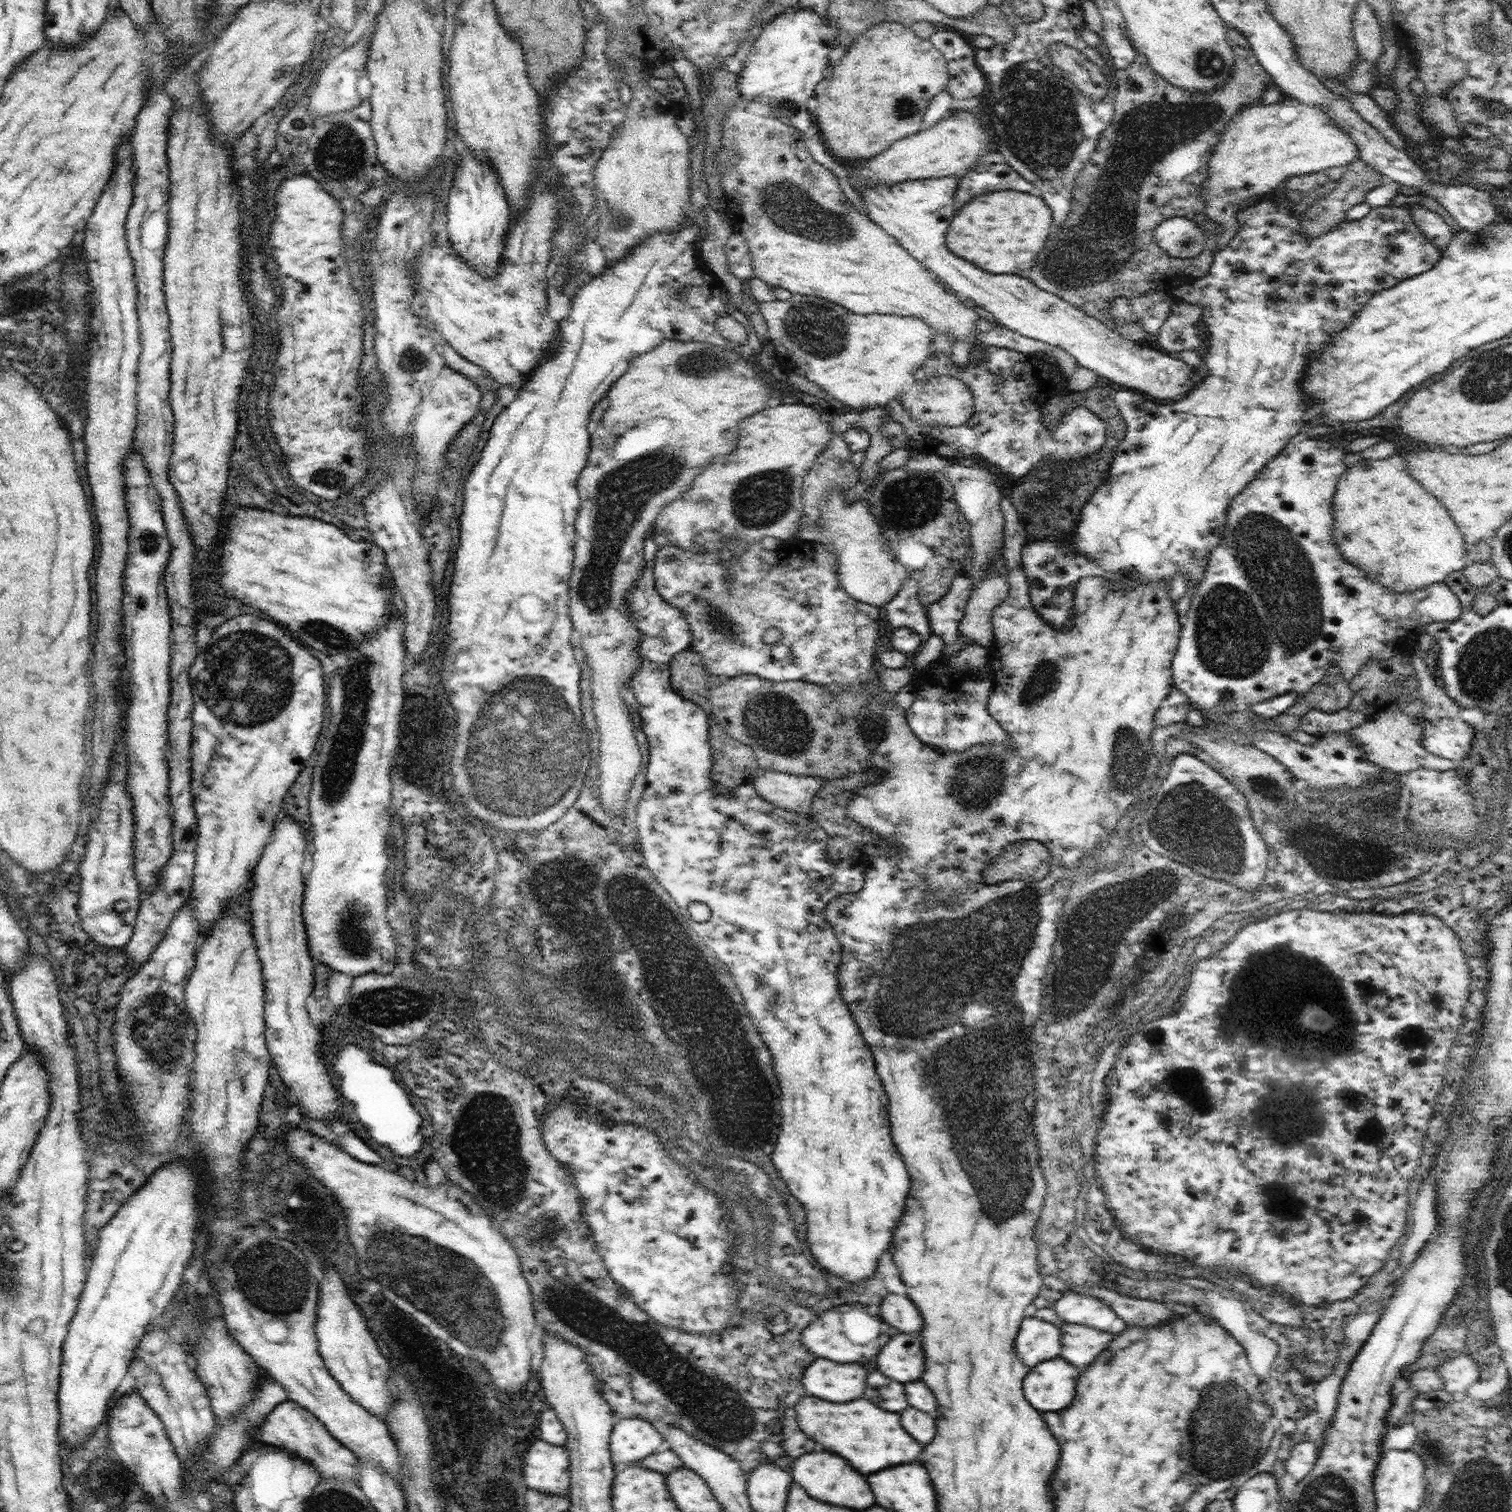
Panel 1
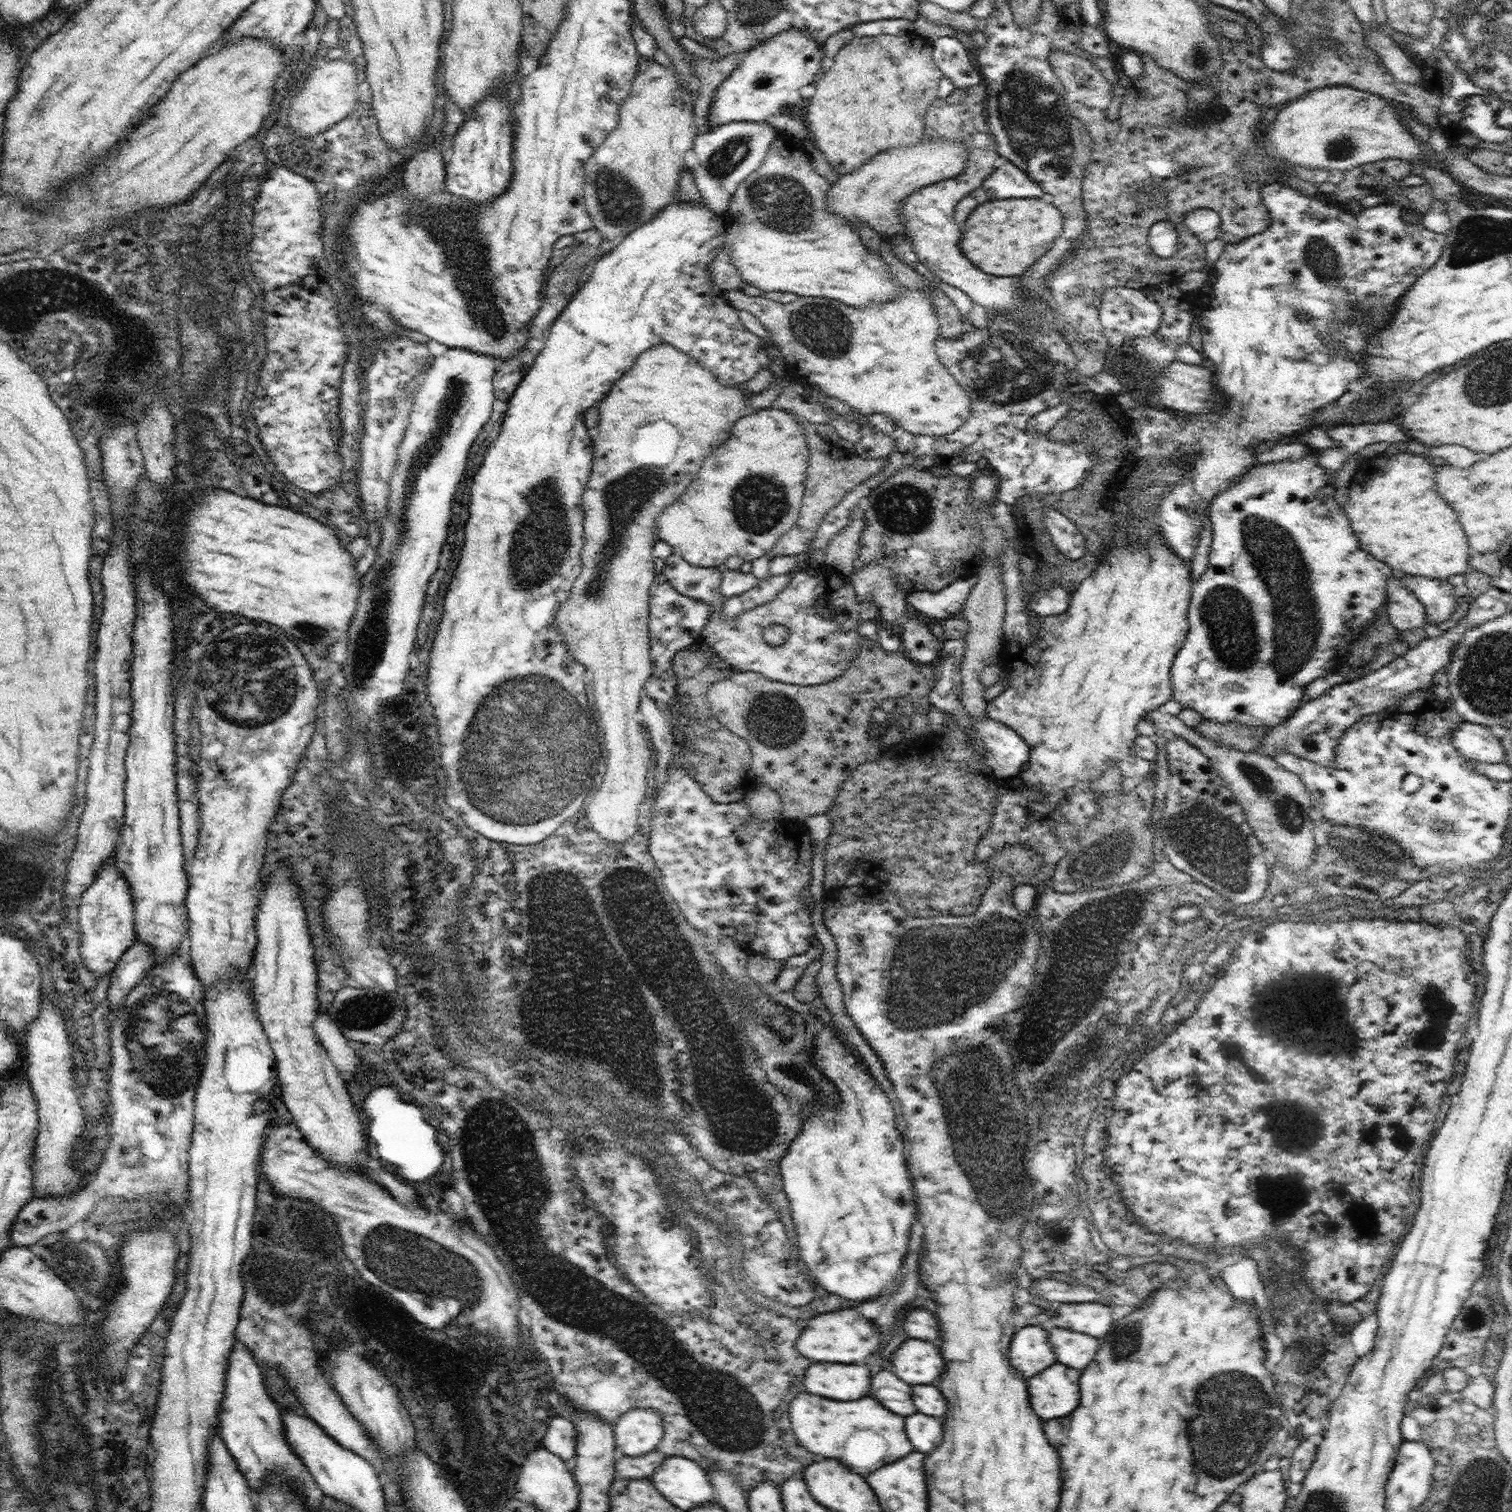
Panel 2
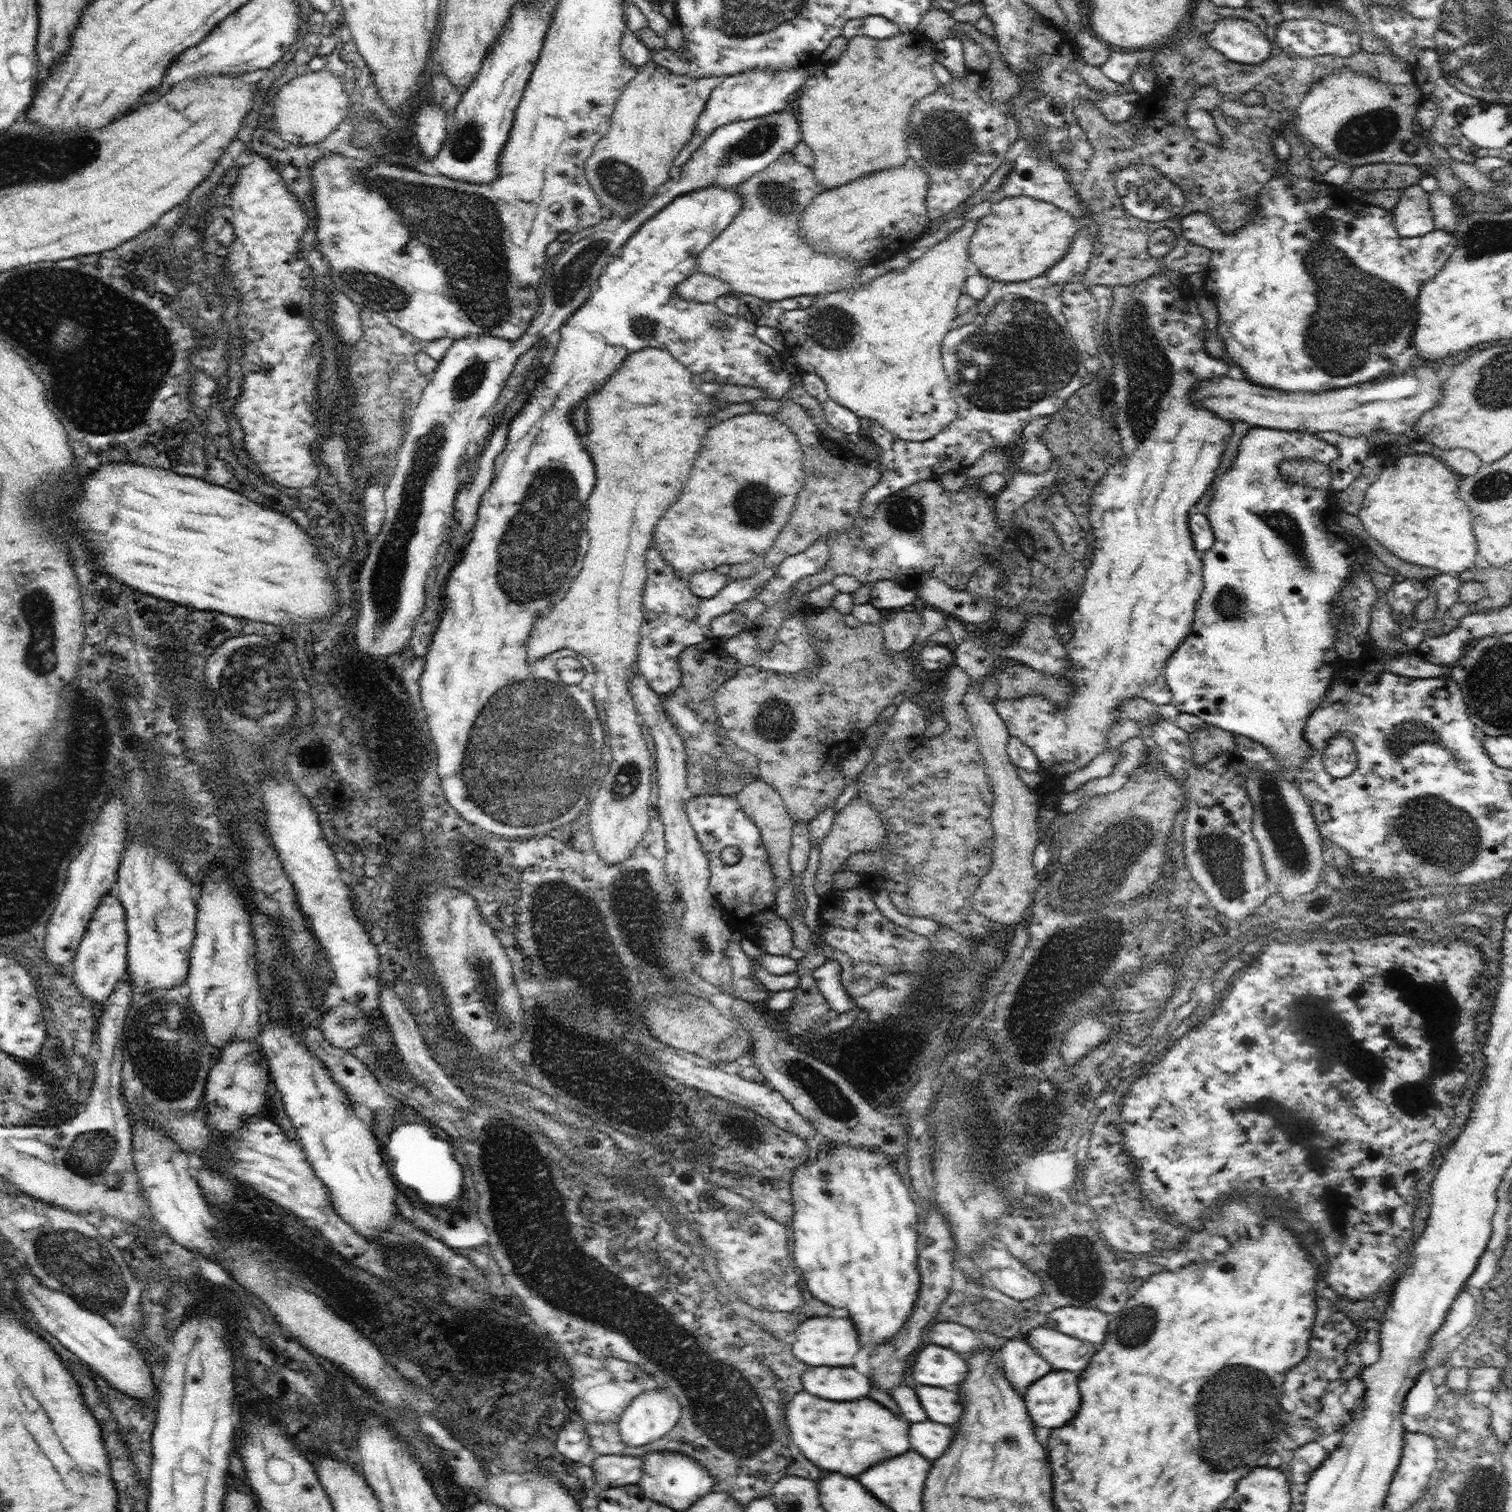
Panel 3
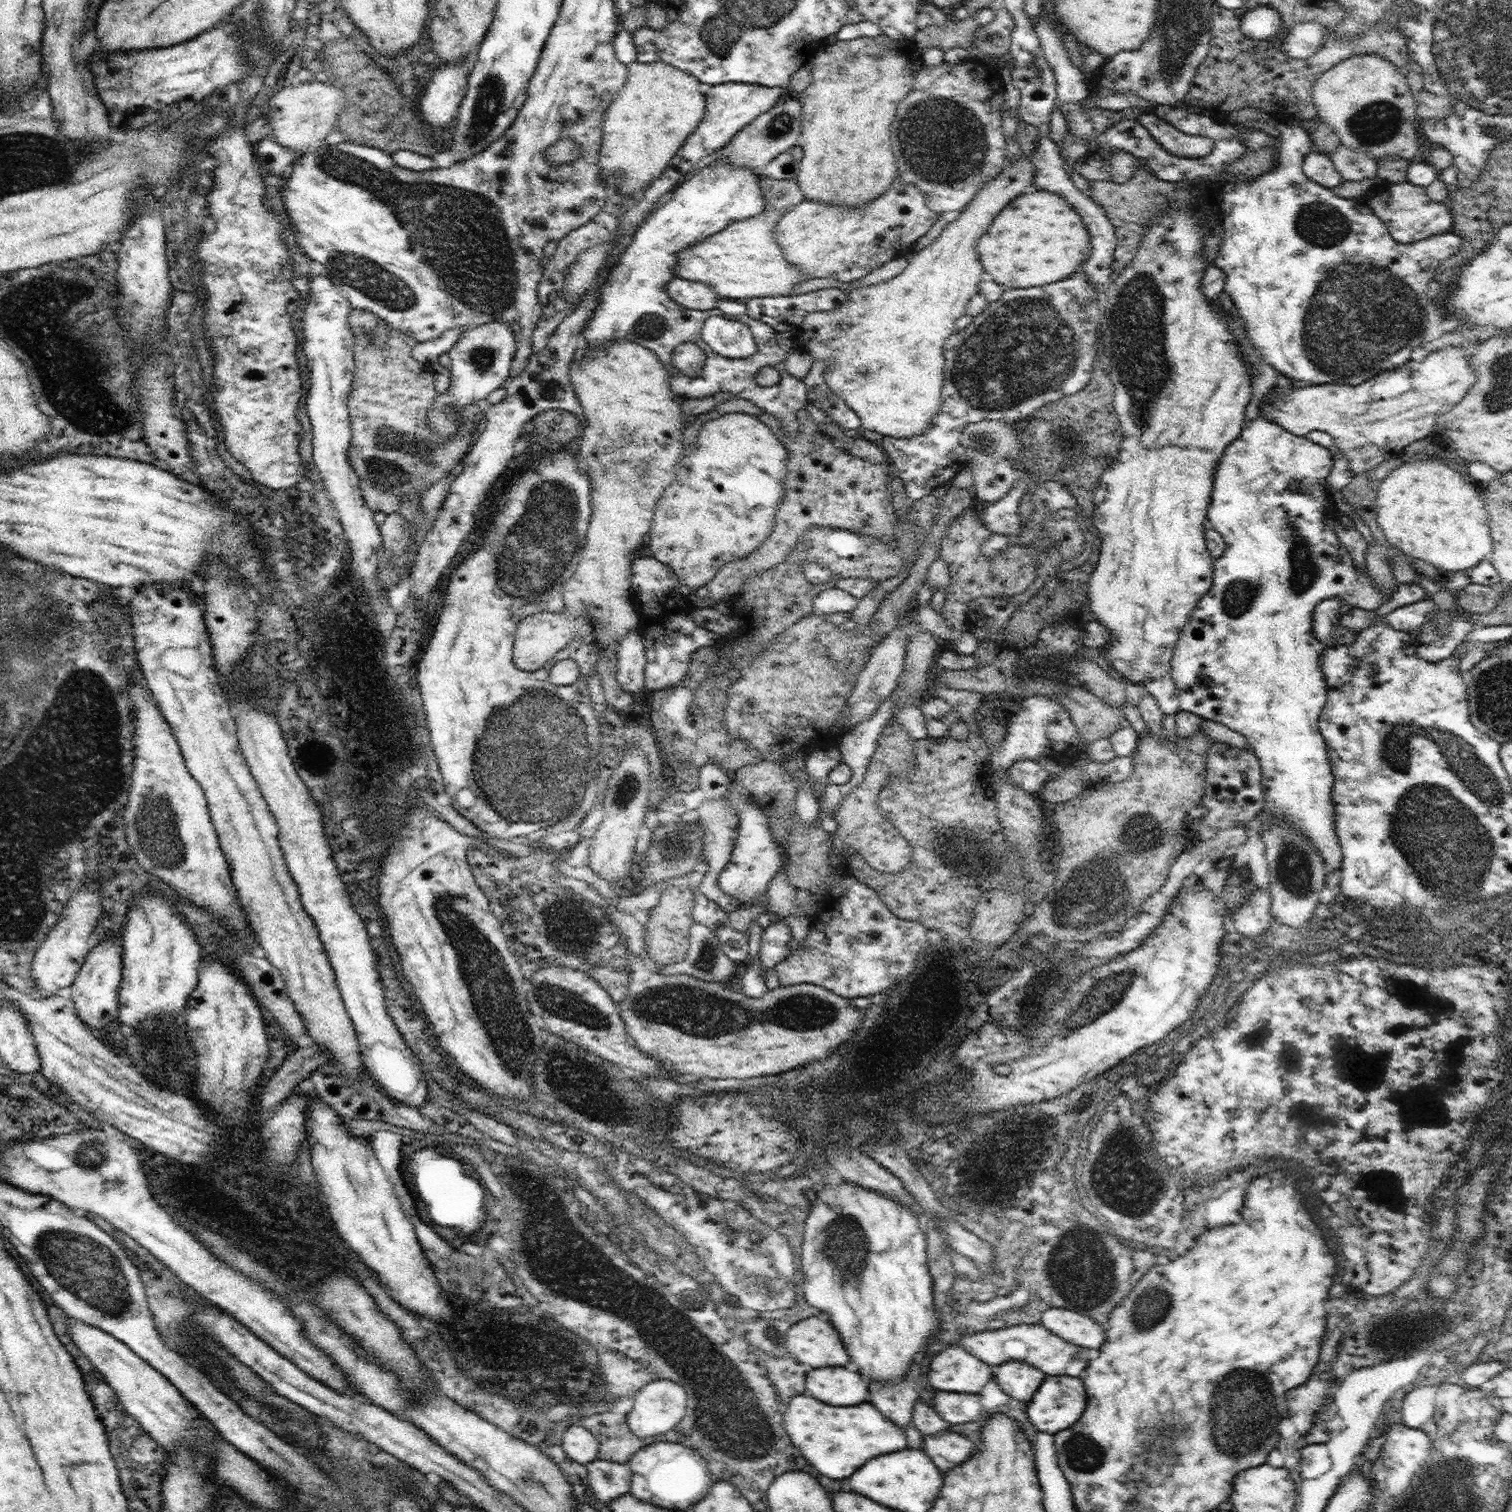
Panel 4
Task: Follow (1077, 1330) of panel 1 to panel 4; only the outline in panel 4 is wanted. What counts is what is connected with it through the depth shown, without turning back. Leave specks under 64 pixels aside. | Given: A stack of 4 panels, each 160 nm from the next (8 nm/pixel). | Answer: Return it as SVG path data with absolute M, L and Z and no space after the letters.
M1041 1323L1036 1326L1010 1326L1010 1328L1004 1330L986 1330L981 1331L980 1334L962 1336L962 1339L958 1339L958 1346L971 1352L975 1357L978 1357L981 1362L986 1362L986 1365L998 1366L1010 1361L1010 1358L1014 1358L1014 1360L1029 1363L1047 1375L1058 1376L1067 1374L1072 1377L1082 1377L1090 1362L1088 1360L1088 1348L1064 1341L1060 1336L1050 1333L1050 1330Z

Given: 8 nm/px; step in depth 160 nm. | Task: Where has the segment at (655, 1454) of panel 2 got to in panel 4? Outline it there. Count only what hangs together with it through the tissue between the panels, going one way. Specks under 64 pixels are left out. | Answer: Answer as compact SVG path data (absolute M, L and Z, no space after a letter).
M596 1458L586 1468L591 1489L602 1504L629 1493L632 1480L629 1463Z

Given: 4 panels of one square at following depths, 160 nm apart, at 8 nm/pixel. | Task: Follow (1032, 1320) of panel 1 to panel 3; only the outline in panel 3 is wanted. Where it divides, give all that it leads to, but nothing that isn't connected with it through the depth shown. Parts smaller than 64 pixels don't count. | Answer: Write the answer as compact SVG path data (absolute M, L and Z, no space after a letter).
M1025 1337L1010 1338L1001 1342L997 1352L998 1363L1004 1369L1006 1380L1018 1394L1024 1394L1039 1378L1053 1368L1025 1340Z

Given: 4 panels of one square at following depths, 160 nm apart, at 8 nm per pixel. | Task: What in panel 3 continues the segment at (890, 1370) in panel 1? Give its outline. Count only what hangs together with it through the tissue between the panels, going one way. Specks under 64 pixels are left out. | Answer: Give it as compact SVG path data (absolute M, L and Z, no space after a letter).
M929 1342L910 1360L909 1368L918 1385L944 1389L959 1386L969 1373L966 1359L962 1355Z

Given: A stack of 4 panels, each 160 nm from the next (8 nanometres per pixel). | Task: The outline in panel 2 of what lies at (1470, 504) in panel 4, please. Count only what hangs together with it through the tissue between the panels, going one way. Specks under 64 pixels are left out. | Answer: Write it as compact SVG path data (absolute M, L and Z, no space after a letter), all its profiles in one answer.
M1414 454L1388 456L1384 470L1362 472L1359 470L1350 489L1350 500L1343 507L1344 516L1350 518L1350 526L1360 538L1362 550L1370 552L1374 558L1386 562L1391 569L1401 570L1413 577L1447 579L1453 574L1465 574L1469 569L1468 559L1472 550L1466 542L1466 534L1458 522L1456 512L1440 498L1434 484L1434 466Z

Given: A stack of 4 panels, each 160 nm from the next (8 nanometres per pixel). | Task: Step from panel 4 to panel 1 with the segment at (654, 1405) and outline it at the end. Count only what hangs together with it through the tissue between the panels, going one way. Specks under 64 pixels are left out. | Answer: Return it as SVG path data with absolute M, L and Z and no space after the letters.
M643 1418L621 1419L613 1426L610 1450L613 1464L638 1463L650 1453L665 1447L664 1434Z

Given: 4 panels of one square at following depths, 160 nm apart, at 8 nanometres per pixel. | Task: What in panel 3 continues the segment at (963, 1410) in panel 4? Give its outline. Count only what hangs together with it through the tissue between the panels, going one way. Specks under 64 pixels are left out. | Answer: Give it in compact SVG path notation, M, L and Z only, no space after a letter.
M917 1385L916 1394L922 1409L932 1422L956 1424L962 1416L961 1394L956 1388L944 1389L939 1386Z

